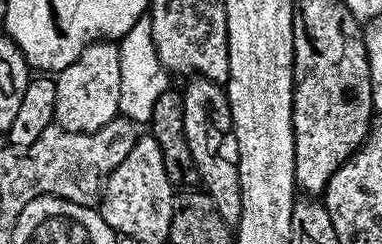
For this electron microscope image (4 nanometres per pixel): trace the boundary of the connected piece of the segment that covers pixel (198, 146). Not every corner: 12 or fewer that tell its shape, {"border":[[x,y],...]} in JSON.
{"border":[[223,86],[181,90],[184,135],[220,219],[240,223],[238,144]]}

